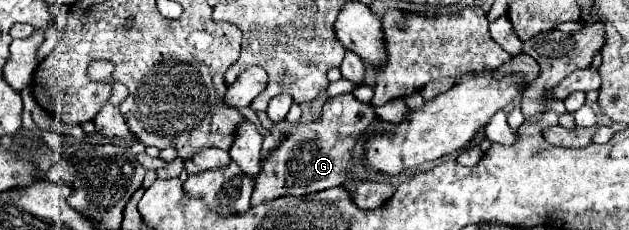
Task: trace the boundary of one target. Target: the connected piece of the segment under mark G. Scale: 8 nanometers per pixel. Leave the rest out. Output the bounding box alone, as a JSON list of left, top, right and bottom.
[251,93,379,207]

